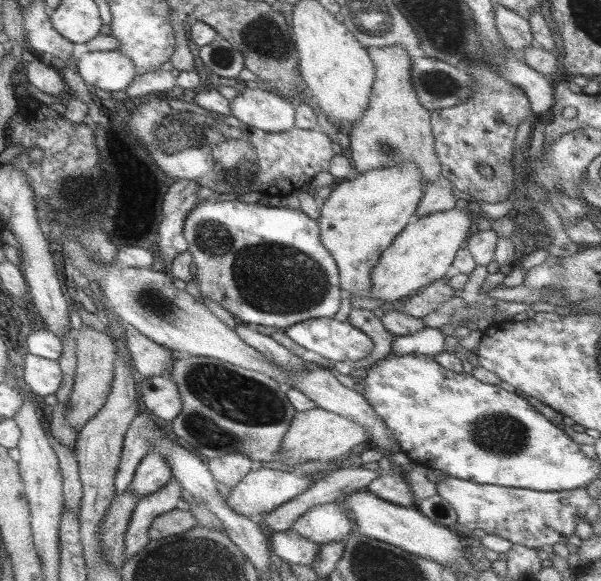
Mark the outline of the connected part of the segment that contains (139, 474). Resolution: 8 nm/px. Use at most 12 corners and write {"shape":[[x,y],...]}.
{"shape":[[149,450],[128,490],[141,499],[171,479],[168,460]]}

